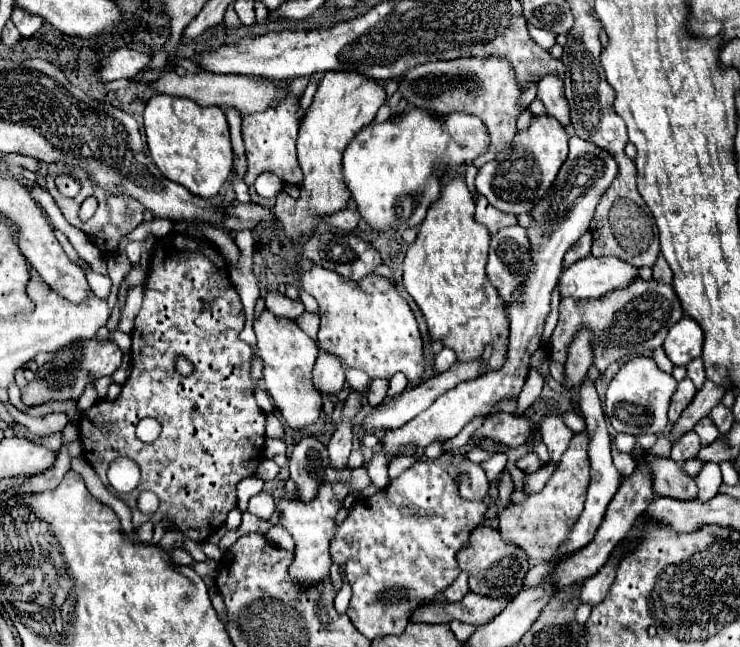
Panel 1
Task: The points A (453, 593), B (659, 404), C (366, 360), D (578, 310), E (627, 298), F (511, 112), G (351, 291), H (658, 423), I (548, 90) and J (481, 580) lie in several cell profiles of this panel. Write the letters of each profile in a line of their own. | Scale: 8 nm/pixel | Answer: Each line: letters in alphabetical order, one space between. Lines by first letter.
A
B H
C G
D E
F
I
J

